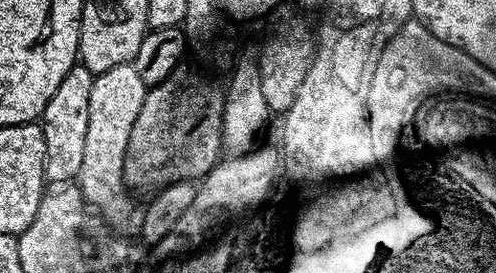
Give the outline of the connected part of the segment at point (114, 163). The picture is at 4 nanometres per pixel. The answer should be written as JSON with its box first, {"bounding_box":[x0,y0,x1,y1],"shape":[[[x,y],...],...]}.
{"bounding_box":[75,62,147,236],"shape":[[[129,62],[107,68],[101,74],[96,75],[91,84],[91,92],[87,100],[86,128],[83,132],[83,152],[79,160],[79,168],[75,175],[77,187],[86,202],[100,214],[101,219],[118,234],[122,236],[137,236],[141,234],[141,225],[145,219],[145,206],[137,203],[138,199],[127,189],[125,177],[121,175],[122,160],[125,155],[129,129],[133,126],[135,116],[139,114],[139,108],[145,99],[147,83],[135,72],[135,68]]]}

